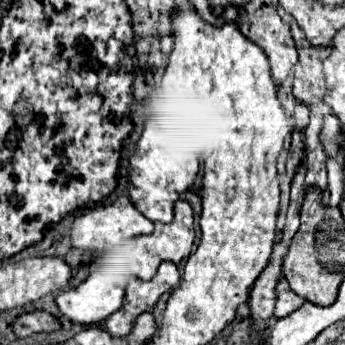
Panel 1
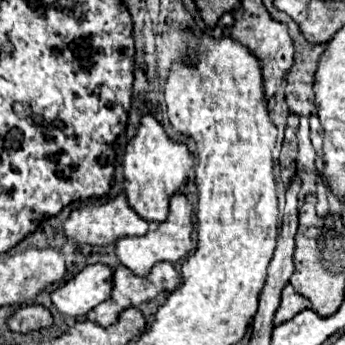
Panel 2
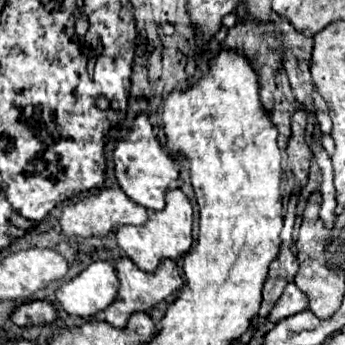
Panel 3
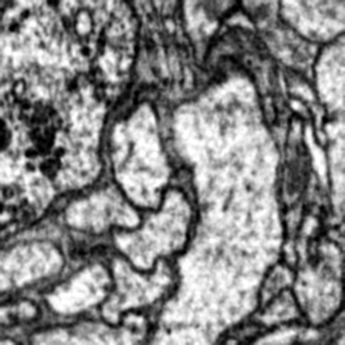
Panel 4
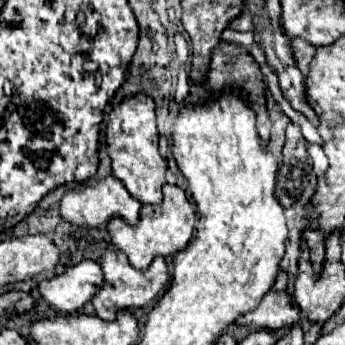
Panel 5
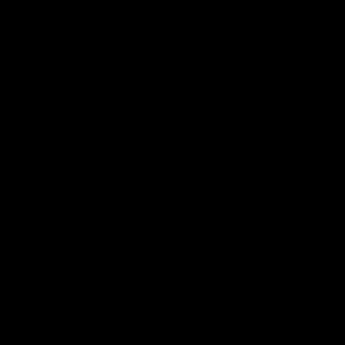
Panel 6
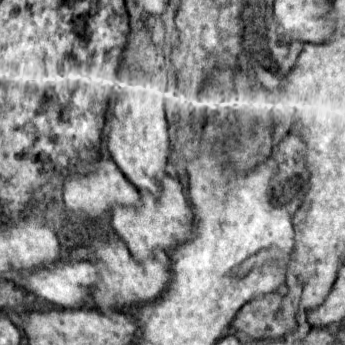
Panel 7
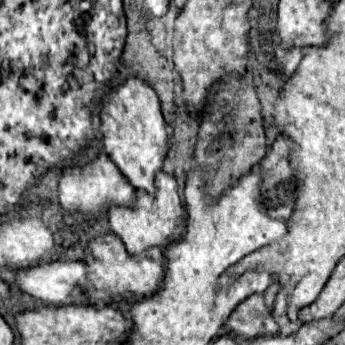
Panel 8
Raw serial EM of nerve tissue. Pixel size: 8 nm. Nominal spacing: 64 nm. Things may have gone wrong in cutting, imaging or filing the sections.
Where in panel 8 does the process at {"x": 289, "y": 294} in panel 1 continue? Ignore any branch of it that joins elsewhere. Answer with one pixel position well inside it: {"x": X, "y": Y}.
{"x": 252, "y": 318}

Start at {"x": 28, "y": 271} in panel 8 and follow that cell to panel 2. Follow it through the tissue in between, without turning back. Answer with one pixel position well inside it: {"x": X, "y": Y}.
{"x": 93, "y": 285}

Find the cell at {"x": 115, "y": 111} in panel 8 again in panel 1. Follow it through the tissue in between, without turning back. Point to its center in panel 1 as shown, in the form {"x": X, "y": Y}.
{"x": 163, "y": 169}

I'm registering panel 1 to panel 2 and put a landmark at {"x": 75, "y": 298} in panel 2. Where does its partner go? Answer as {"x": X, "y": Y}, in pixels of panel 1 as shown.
{"x": 78, "y": 301}

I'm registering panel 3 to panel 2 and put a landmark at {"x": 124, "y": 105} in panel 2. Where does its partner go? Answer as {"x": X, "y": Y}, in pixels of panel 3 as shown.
{"x": 121, "y": 112}

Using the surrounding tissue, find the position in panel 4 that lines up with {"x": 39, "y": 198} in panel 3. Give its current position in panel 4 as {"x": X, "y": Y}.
{"x": 47, "y": 194}

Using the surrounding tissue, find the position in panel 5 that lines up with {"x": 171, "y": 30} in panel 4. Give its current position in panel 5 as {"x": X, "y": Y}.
{"x": 171, "y": 31}

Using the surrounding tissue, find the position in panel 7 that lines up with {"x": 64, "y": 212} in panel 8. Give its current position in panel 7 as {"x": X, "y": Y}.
{"x": 68, "y": 210}

